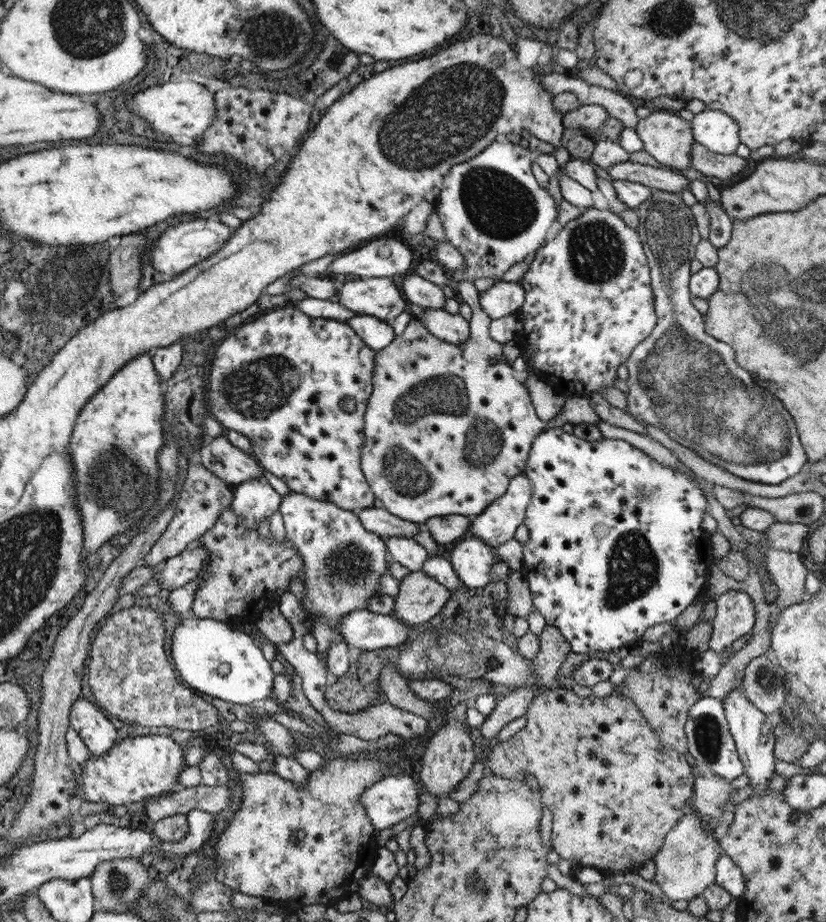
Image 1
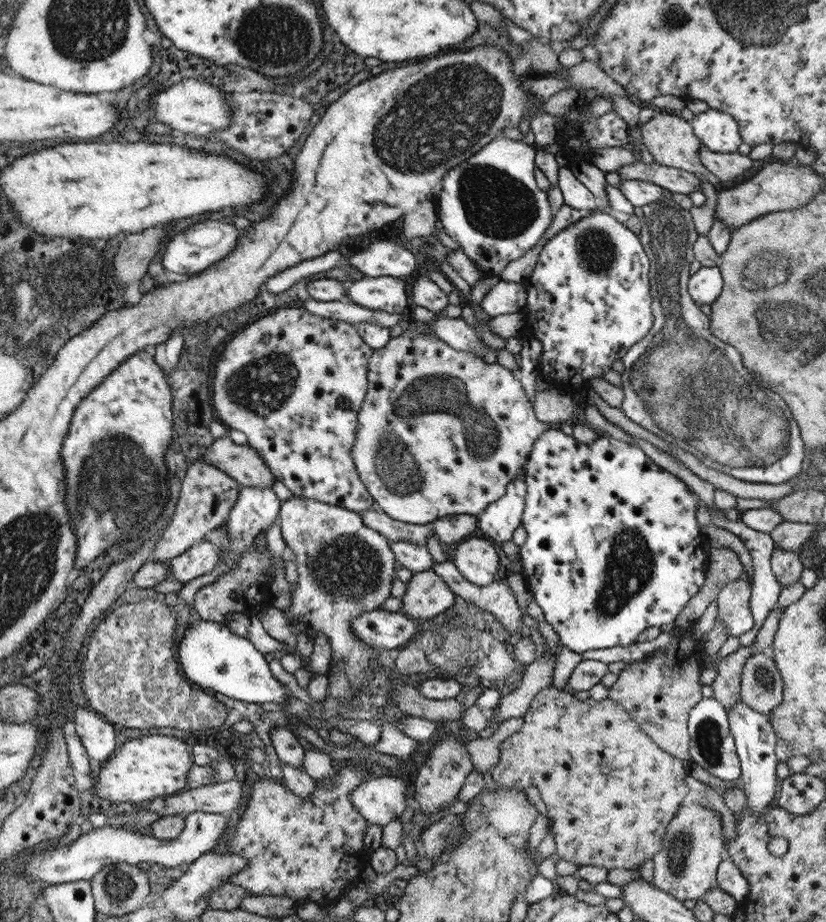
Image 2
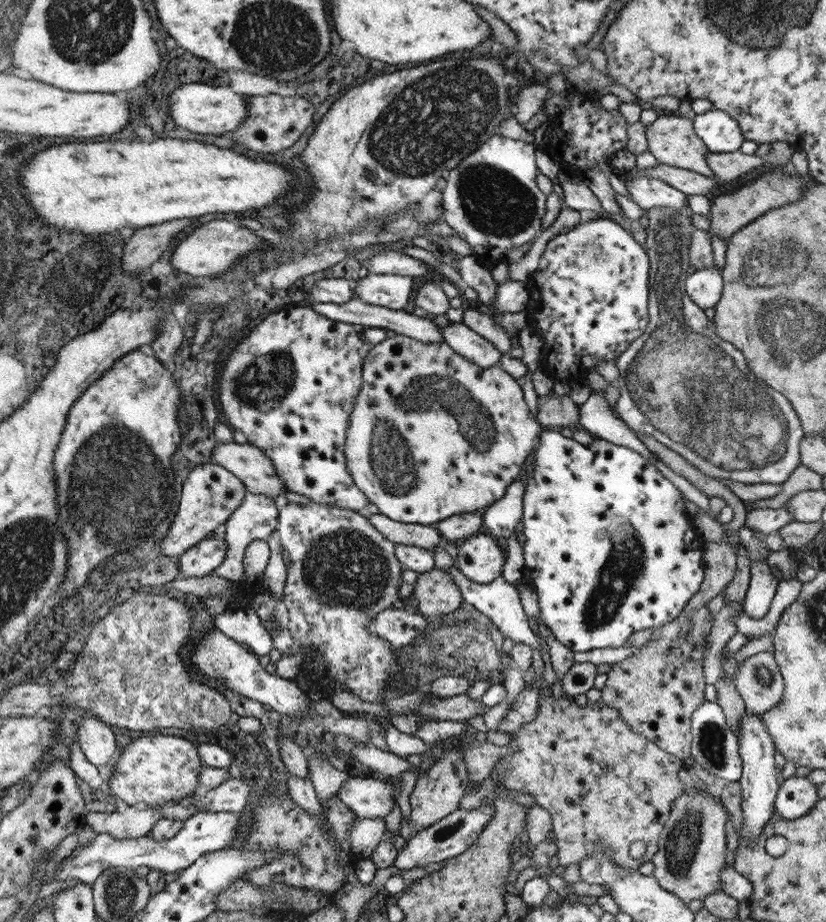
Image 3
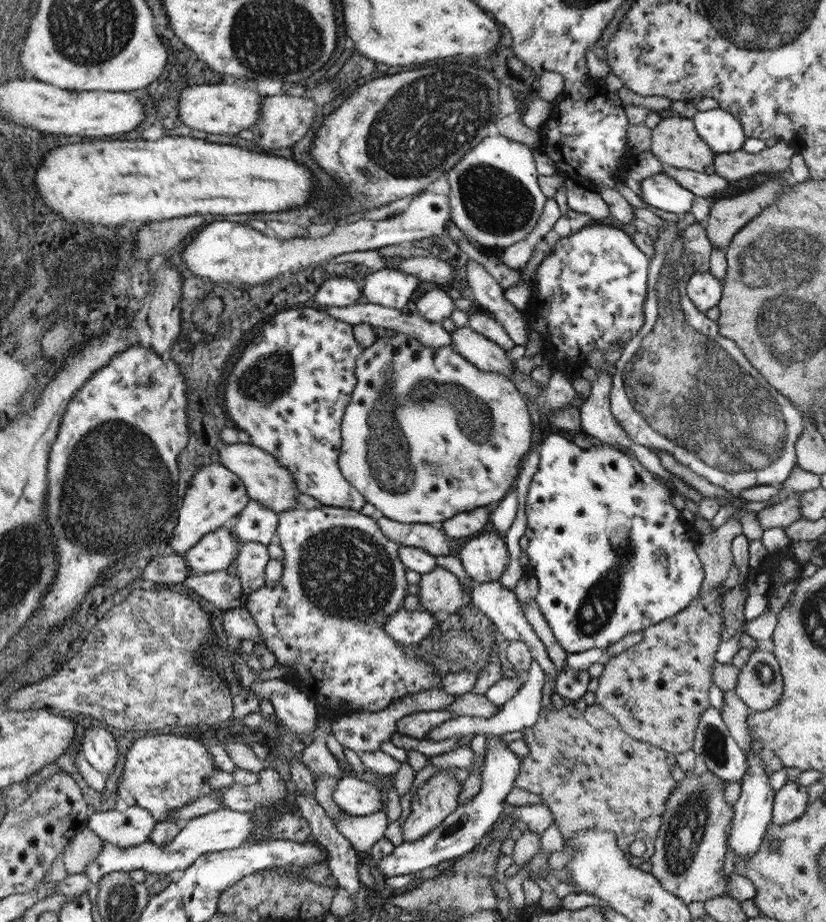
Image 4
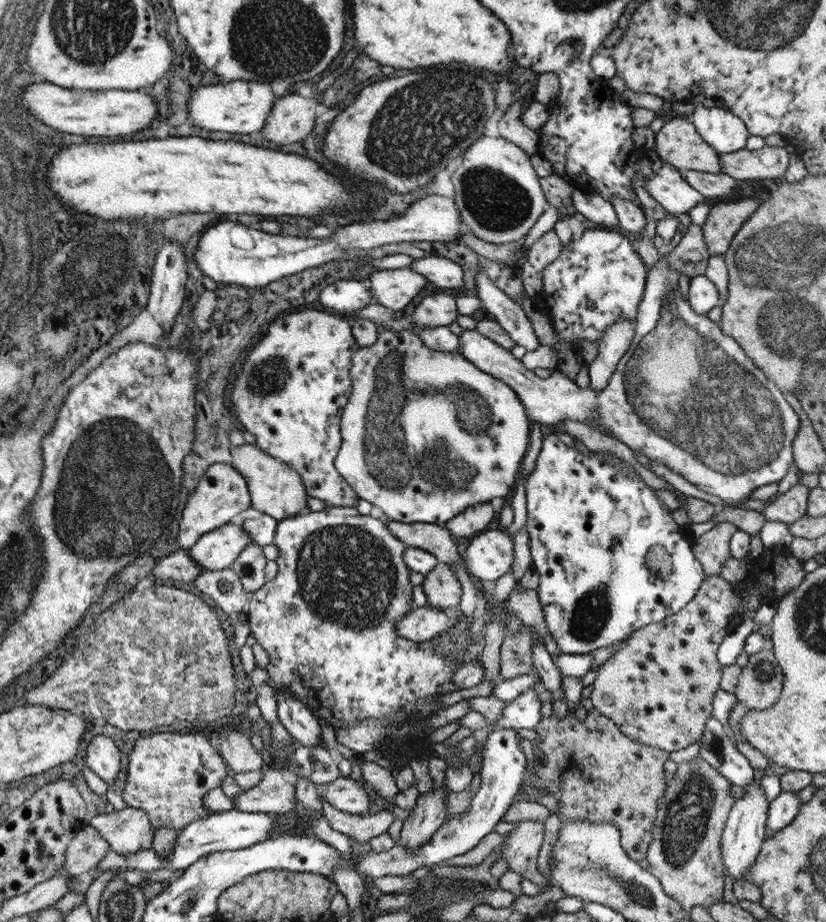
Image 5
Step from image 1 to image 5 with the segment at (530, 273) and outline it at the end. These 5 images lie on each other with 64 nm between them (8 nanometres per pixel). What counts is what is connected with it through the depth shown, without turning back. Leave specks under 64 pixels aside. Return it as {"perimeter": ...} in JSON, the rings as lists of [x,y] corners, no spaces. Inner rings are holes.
{"perimeter":[[[583,230],[583,232],[581,232],[579,236],[575,236],[575,238],[577,238],[577,240],[573,240],[573,238],[571,238],[567,244],[563,244],[563,246],[561,246],[561,252],[559,252],[559,258],[557,258],[555,262],[551,262],[551,264],[547,264],[547,266],[543,268],[543,274],[541,274],[541,284],[543,284],[543,288],[541,288],[541,292],[539,292],[537,296],[533,296],[533,298],[531,298],[531,300],[533,300],[533,308],[549,316],[549,320],[551,320],[553,328],[557,330],[559,338],[561,338],[565,344],[569,344],[569,348],[571,348],[571,350],[579,350],[579,346],[581,346],[583,342],[595,342],[595,344],[597,344],[597,342],[603,338],[603,332],[605,332],[611,324],[615,324],[617,320],[621,320],[621,318],[633,320],[633,328],[635,328],[639,302],[641,302],[641,298],[643,298],[645,282],[647,282],[647,268],[643,266],[643,262],[641,262],[641,258],[639,258],[639,254],[637,254],[637,252],[635,252],[635,248],[633,248],[635,244],[629,244],[625,236],[621,236],[621,234],[617,234],[617,232],[611,232],[611,230]]]}

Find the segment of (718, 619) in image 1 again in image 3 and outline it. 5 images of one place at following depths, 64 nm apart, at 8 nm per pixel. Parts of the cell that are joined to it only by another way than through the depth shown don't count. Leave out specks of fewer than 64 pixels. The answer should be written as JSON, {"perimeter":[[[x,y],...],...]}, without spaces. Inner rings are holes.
{"perimeter":[[[737,540],[737,546],[733,550],[737,554],[737,574],[725,586],[723,598],[729,600],[729,602],[735,602],[735,604],[741,604],[741,612],[735,616],[737,634],[743,634],[745,638],[749,636],[751,640],[759,638],[759,636],[765,636],[765,634],[773,634],[775,632],[773,628],[777,626],[783,610],[799,598],[799,592],[801,592],[803,584],[797,578],[781,580],[775,588],[775,594],[771,598],[767,614],[761,620],[753,620],[743,612],[743,600],[745,600],[745,594],[749,590],[749,580],[751,580],[751,560],[749,560],[749,554],[739,540]]]}

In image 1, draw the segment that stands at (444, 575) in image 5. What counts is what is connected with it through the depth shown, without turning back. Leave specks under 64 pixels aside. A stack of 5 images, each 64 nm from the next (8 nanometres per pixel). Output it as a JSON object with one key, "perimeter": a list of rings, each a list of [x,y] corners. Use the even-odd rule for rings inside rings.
{"perimeter":[[[411,572],[399,580],[399,592],[393,598],[393,612],[403,624],[417,626],[429,622],[437,612],[443,610],[451,598],[451,590],[429,578],[425,572]]]}

